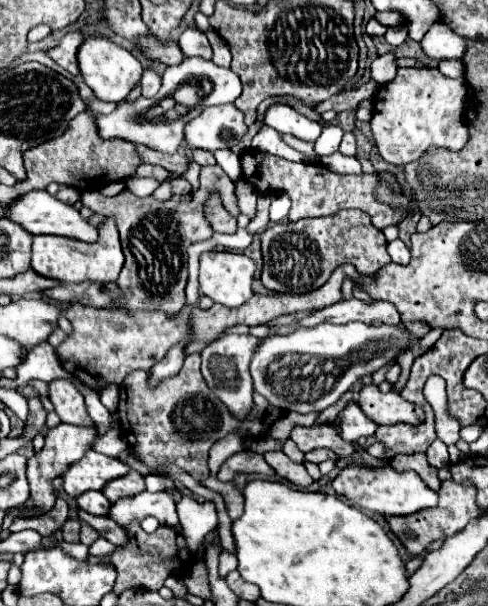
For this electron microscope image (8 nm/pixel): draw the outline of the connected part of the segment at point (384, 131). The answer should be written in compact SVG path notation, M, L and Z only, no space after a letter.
M398 68L396 78L382 84L374 94L370 126L380 156L390 164L402 166L418 160L430 146L462 150L466 144L466 96L464 78L446 78L438 68Z

